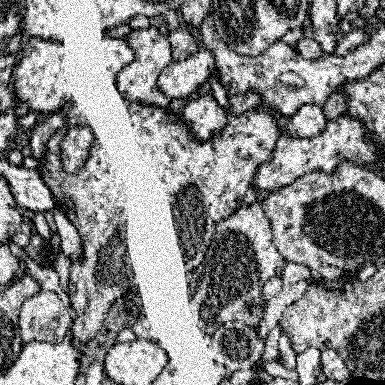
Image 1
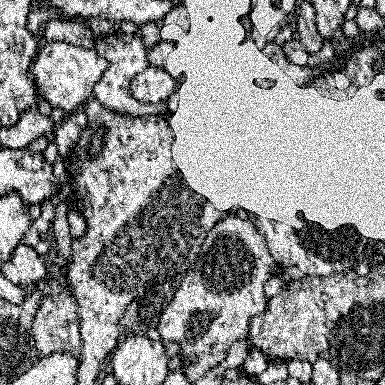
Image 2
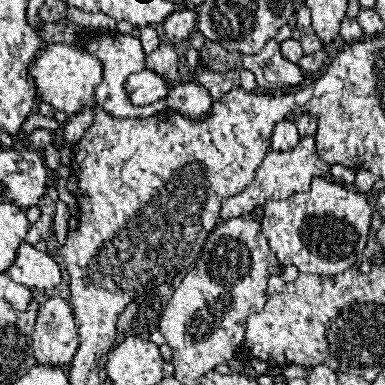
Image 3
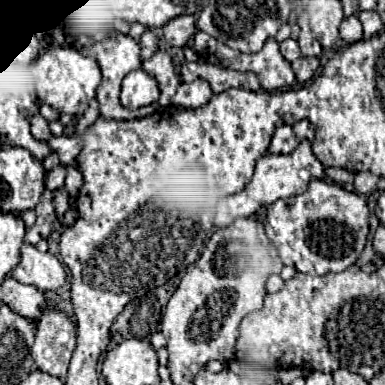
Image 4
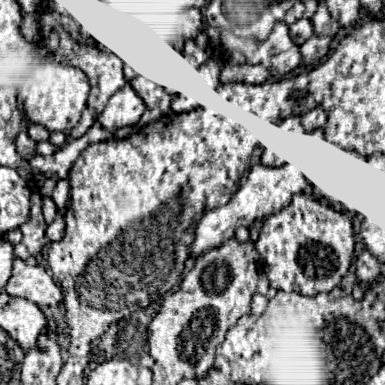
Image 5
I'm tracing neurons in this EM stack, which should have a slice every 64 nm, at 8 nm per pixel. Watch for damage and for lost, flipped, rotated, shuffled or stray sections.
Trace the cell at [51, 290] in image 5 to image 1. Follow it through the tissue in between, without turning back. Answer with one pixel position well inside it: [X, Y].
[2, 266]

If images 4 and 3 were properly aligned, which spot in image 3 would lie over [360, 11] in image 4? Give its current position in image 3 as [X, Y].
[360, 11]

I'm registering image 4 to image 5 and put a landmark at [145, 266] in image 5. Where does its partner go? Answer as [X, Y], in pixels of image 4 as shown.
[164, 240]

